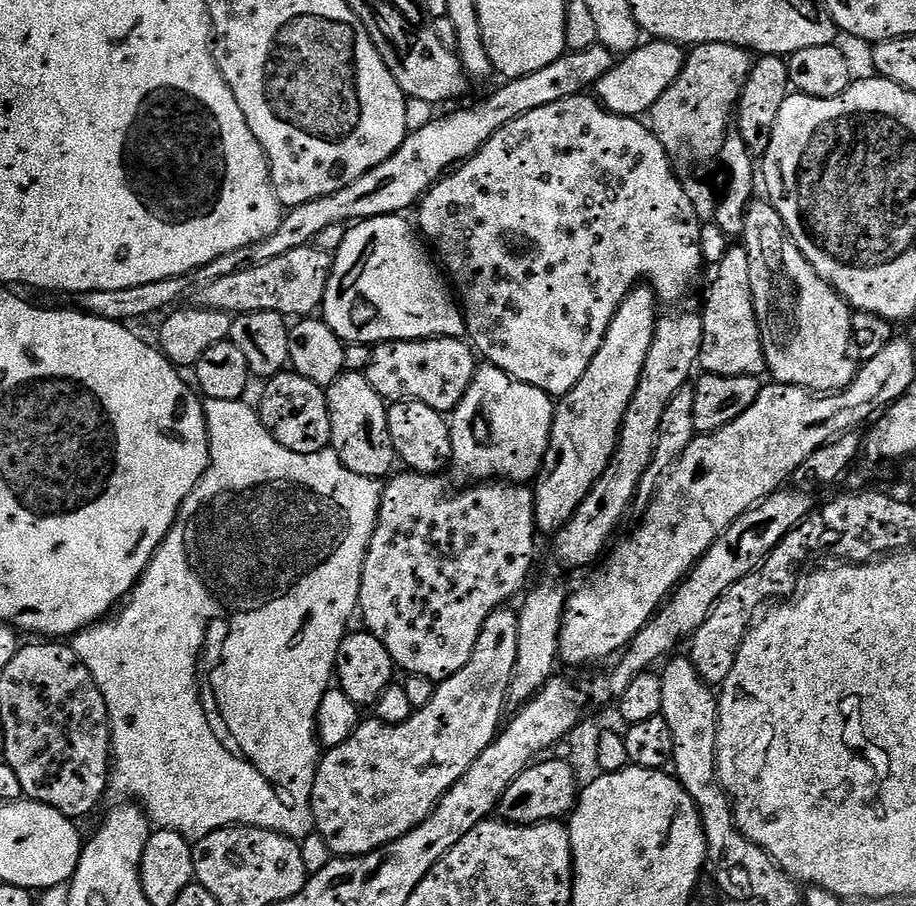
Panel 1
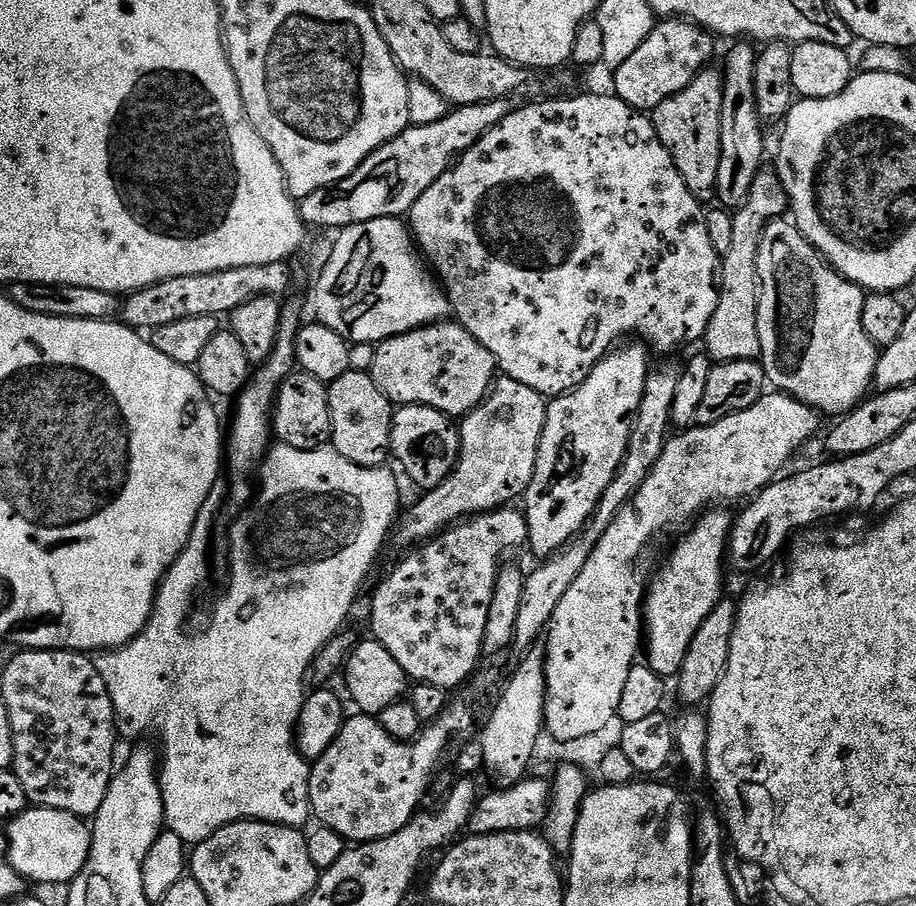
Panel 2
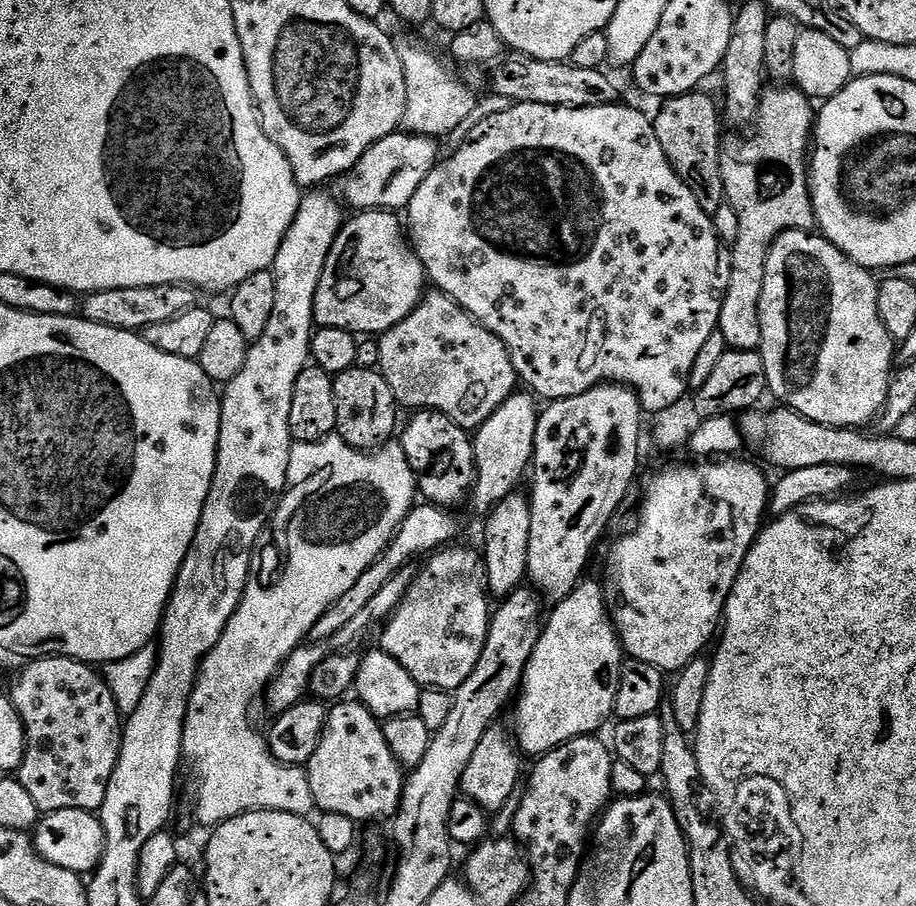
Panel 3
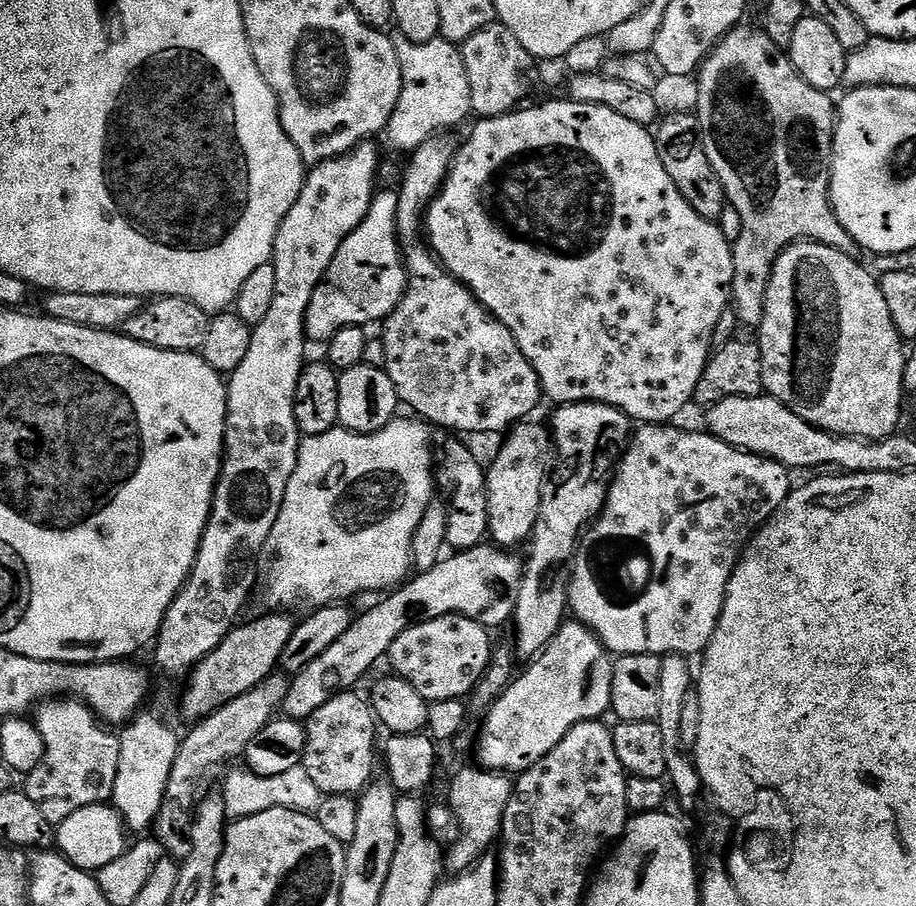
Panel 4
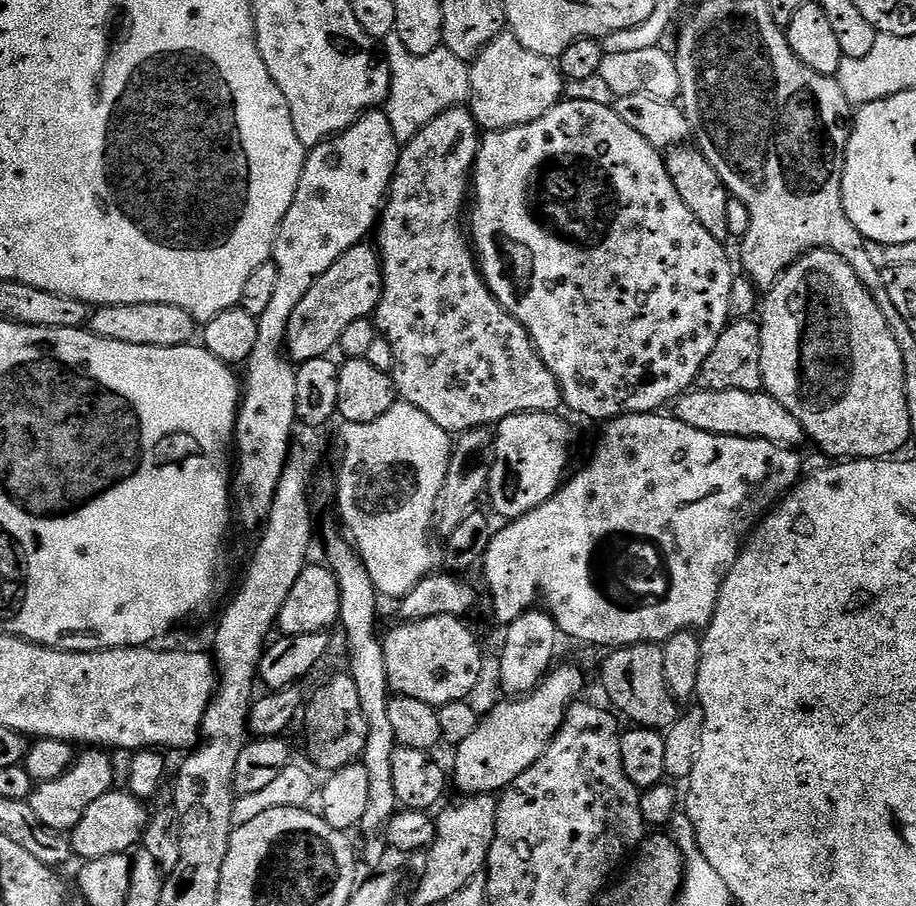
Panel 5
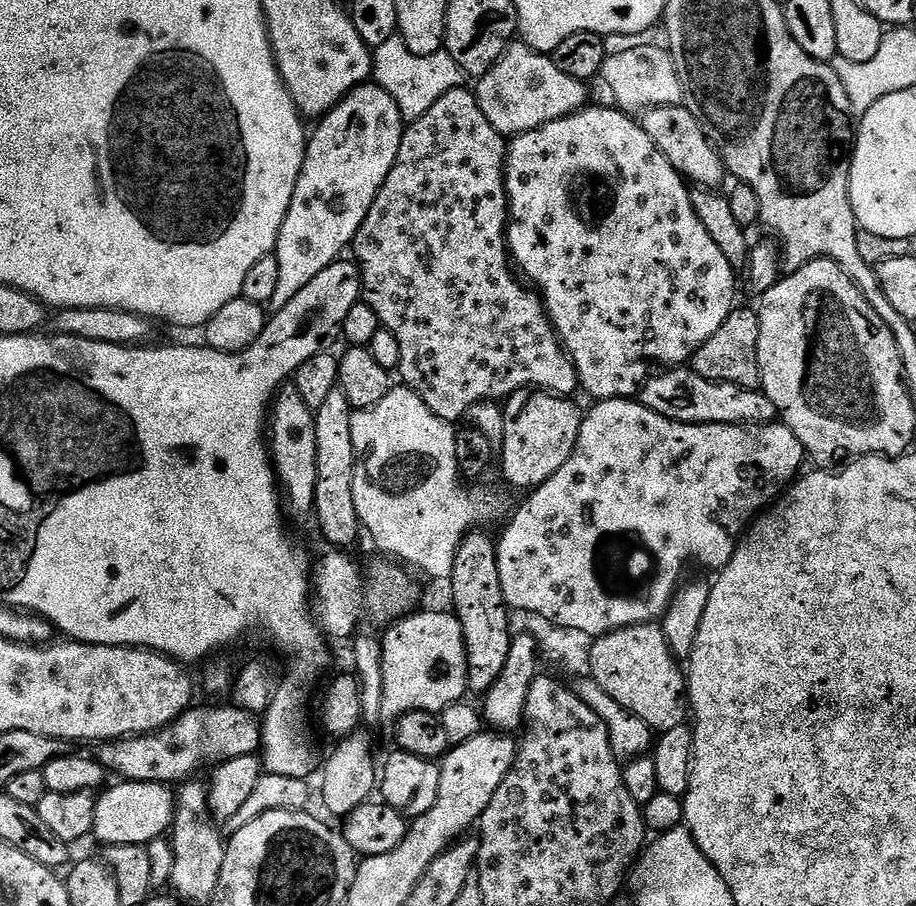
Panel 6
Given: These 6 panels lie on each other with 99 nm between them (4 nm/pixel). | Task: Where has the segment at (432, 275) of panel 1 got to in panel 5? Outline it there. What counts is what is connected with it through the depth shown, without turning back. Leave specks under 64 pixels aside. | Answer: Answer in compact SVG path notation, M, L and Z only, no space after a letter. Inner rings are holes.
M371 243L355 244L298 302L294 314L290 314L286 352L293 361L309 360L319 356L328 356L331 348L335 349L342 338L342 330L350 326L350 322L369 319L375 313L382 294L382 270L380 269L380 253Z

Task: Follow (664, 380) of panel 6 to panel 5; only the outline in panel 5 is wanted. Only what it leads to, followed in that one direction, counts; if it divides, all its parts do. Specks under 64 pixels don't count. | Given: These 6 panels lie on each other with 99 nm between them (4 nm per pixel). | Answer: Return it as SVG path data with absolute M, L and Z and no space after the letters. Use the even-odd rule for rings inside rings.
M689 390L675 401L674 415L677 420L686 422L686 426L694 426L694 430L719 436L758 438L780 444L784 448L800 446L796 444L805 443L806 440L798 418L794 418L794 414L786 410L786 406L782 406L763 390Z

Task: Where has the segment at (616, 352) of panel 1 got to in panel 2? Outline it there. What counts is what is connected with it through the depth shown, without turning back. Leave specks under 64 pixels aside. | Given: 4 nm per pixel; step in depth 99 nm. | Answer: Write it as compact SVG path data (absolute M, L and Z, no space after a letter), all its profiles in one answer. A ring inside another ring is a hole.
M625 343L620 346L625 348L617 347L607 356L603 356L586 378L586 382L582 382L573 392L555 397L548 404L546 426L542 430L538 446L536 473L528 491L522 497L523 503L528 503L522 508L528 523L526 544L537 552L537 557L553 556L562 546L576 539L576 535L588 525L588 519L594 514L596 503L600 501L602 494L606 494L606 486L614 482L618 466L622 466L622 458L630 442L632 421L642 402L642 394L646 390L646 378L650 371L649 349L643 343L635 343Z

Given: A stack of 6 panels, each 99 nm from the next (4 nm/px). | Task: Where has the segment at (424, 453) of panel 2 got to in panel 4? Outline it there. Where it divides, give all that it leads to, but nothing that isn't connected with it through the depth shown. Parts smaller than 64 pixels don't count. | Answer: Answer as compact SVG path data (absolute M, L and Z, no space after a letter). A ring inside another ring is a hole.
M448 444L444 448L444 457L439 457L434 480L446 491L452 492L448 500L448 525L442 529L442 535L449 549L464 552L485 543L488 536L488 481L486 468L476 461L476 456L464 444Z

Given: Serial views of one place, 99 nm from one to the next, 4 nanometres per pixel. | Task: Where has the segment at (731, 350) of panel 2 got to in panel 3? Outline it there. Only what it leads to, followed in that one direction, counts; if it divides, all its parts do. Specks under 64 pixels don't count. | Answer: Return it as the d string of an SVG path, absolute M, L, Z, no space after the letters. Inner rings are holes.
M795 86L765 87L752 130L752 136L746 137L745 140L740 136L732 136L729 140L727 137L720 146L720 169L726 204L732 207L734 213L737 214L740 229L737 241L730 245L732 269L729 272L727 269L726 272L728 288L724 291L718 330L726 338L729 349L737 348L747 352L760 347L762 338L760 299L762 298L762 282L766 282L766 258L770 254L772 243L784 232L816 228L812 194L808 190L810 141L814 135L813 101Z

